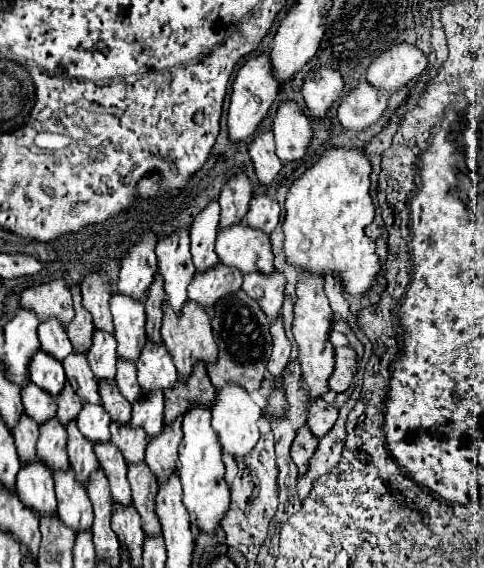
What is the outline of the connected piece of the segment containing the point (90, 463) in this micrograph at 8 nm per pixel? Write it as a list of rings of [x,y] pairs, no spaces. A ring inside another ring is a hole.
[[[73,419],[73,423],[69,423],[67,427],[69,431],[69,443],[67,443],[67,451],[69,451],[69,461],[75,469],[75,475],[81,483],[89,481],[89,475],[99,467],[95,451],[93,451],[93,443],[89,443],[89,439],[85,439],[81,435],[81,431],[77,431],[77,423]]]

